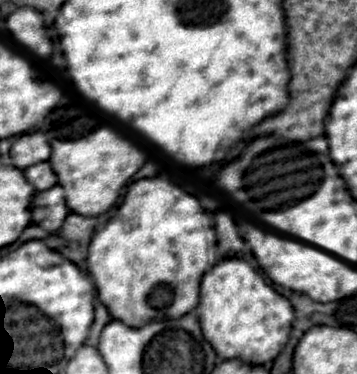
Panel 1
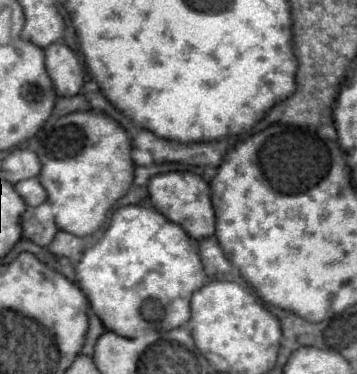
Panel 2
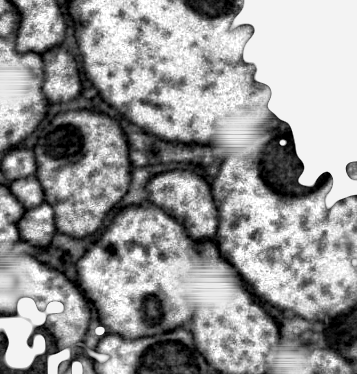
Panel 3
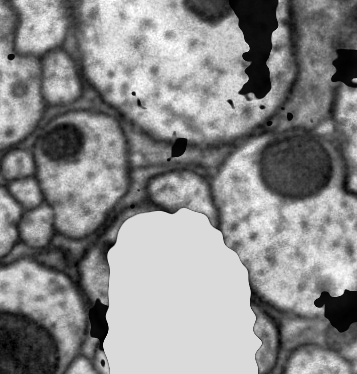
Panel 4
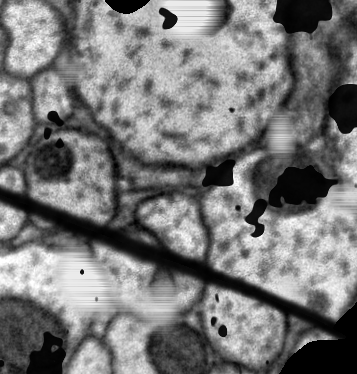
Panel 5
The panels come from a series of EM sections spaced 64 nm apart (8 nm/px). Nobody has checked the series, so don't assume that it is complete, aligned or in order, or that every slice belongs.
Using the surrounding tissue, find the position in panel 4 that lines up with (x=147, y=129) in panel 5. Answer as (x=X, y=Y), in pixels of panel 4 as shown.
(x=157, y=109)

